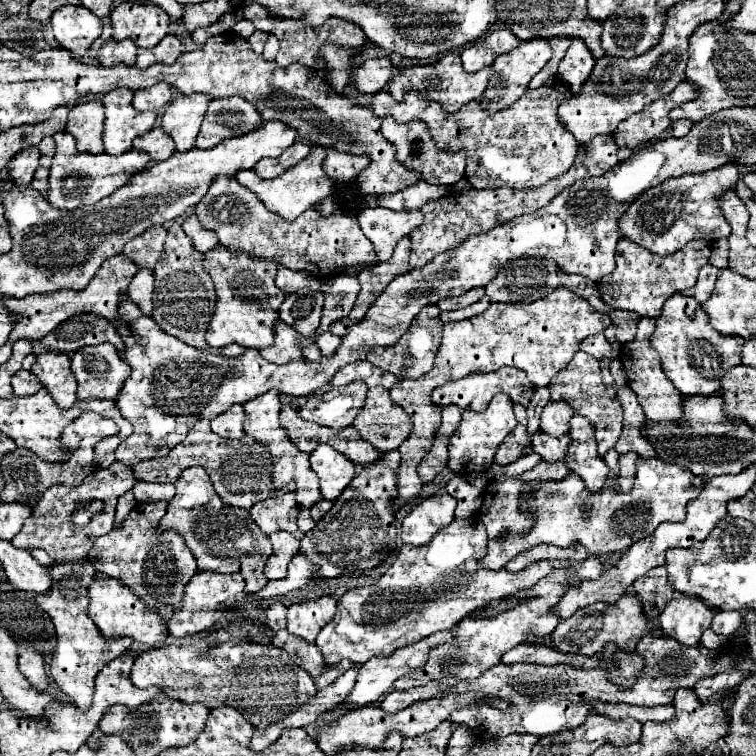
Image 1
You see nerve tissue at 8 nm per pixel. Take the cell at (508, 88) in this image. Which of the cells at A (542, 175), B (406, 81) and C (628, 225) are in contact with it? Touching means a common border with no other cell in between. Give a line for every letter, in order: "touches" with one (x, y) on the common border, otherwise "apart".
A: touches (503, 108)
B: touches (488, 81)
C: apart

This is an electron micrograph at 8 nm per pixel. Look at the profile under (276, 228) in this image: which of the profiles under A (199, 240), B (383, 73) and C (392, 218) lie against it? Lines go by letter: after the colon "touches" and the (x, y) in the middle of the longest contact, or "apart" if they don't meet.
A: touches (207, 228)
B: apart
C: touches (367, 237)

